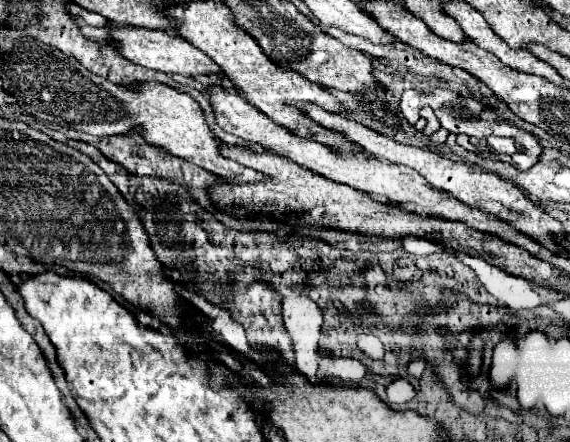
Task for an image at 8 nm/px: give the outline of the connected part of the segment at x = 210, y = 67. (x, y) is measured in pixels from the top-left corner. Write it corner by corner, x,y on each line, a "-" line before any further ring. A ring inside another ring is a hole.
111,24
109,30
111,30
111,36
119,42
121,56
125,56
127,60
131,60
135,64
141,64
145,68
159,70
159,72
175,72
175,74
181,74
181,76
215,74
219,78
225,78
223,70
209,56
205,56
205,52
199,52
193,44
189,44
181,36
173,36
171,32
163,32
163,30
121,28
121,26
115,26
115,24

